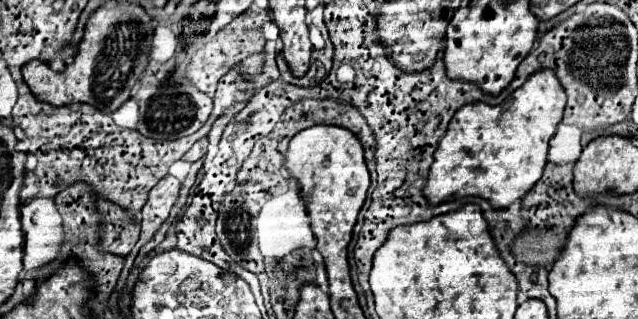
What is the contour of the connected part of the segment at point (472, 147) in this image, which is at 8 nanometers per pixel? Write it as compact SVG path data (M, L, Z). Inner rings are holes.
M539 70L537 74L529 76L529 80L521 88L517 88L501 106L463 106L449 122L449 130L435 150L435 162L429 168L429 176L423 188L423 196L427 198L429 206L447 202L447 198L453 196L481 196L489 200L495 210L503 210L509 208L513 202L521 200L543 174L543 168L547 164L547 146L557 130L557 124L563 118L563 108L565 92L561 90L561 84L557 82L555 74L549 70Z

